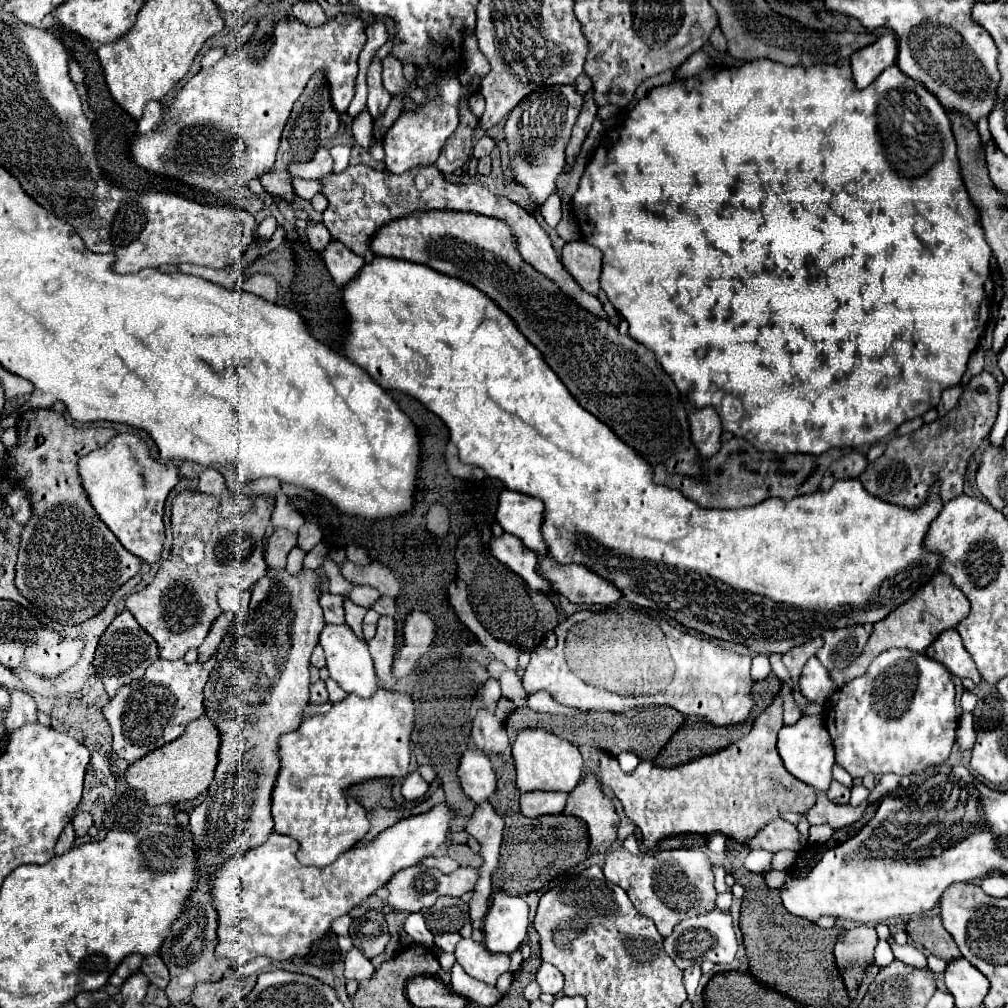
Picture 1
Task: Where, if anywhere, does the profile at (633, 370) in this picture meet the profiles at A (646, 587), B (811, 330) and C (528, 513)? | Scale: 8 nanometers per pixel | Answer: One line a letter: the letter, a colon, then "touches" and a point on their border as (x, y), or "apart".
A: touches (531, 343)
B: touches (659, 363)
C: apart

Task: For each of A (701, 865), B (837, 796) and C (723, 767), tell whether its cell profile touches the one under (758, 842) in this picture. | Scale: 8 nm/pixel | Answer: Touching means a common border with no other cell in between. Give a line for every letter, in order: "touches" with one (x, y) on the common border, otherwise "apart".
A: apart
B: apart
C: touches (761, 828)

